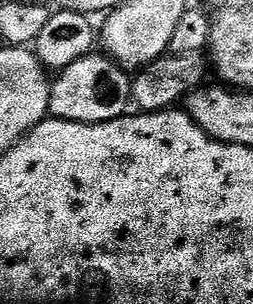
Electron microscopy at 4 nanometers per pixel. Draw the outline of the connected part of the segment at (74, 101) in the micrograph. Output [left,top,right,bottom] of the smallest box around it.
[49,54,131,124]

